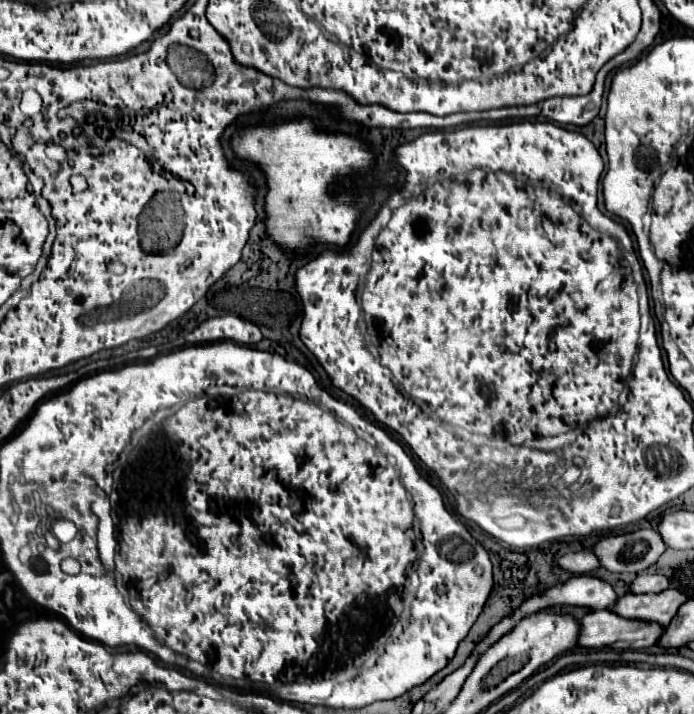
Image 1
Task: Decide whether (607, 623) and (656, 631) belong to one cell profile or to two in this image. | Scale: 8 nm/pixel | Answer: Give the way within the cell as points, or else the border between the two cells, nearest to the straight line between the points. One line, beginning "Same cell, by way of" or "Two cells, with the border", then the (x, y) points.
Same cell, by way of (630, 635)

